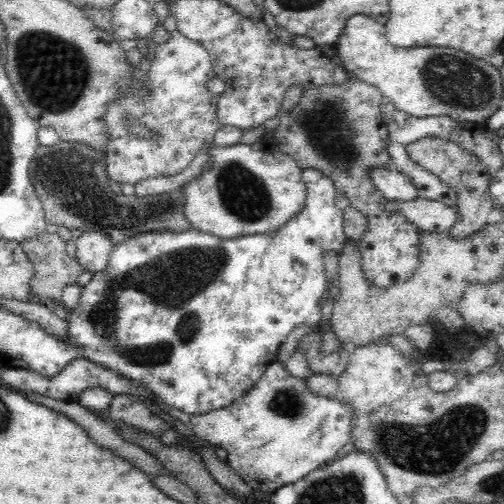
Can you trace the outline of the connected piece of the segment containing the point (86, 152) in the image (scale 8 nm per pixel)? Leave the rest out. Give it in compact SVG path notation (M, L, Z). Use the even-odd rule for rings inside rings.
M59 140L51 146L39 145L34 153L32 164L29 166L29 175L40 198L46 213L46 221L49 224L66 227L75 234L84 231L98 231L105 233L114 245L122 240L134 238L142 232L172 231L185 232L191 228L184 215L184 197L180 189L158 196L118 196L110 188L110 179L107 175L106 149L96 151L95 148L77 142Z

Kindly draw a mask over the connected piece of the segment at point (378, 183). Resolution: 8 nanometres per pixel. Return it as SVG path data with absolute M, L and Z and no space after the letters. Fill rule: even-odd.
M372 166L366 170L366 175L387 201L411 202L419 196L410 179L396 169Z

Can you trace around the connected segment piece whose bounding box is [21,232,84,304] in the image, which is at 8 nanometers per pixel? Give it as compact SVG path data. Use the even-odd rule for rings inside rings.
M47 233L42 237L32 237L21 242L25 256L35 267L31 278L31 292L38 301L54 301L61 304L63 290L70 285L77 284L78 276L84 272L77 260L72 260L66 251L66 242L56 234Z

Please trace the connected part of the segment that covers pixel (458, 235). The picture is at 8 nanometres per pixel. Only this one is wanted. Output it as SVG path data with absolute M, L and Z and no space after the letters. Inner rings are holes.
M430 136L409 144L407 153L416 164L426 171L436 175L450 188L455 189L457 202L454 205L457 211L455 224L450 229L450 235L454 239L462 239L479 233L487 224L487 218L491 211L495 210L492 195L490 195L490 181L492 176L488 174L480 159L472 152L465 150L458 143L446 137Z

